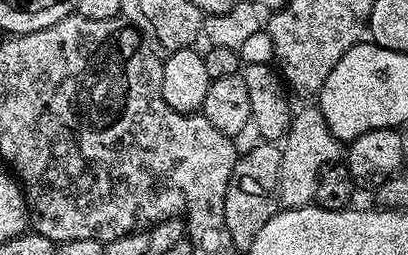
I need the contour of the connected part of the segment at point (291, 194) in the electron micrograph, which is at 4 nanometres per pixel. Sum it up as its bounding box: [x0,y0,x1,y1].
[279,105,342,209]

